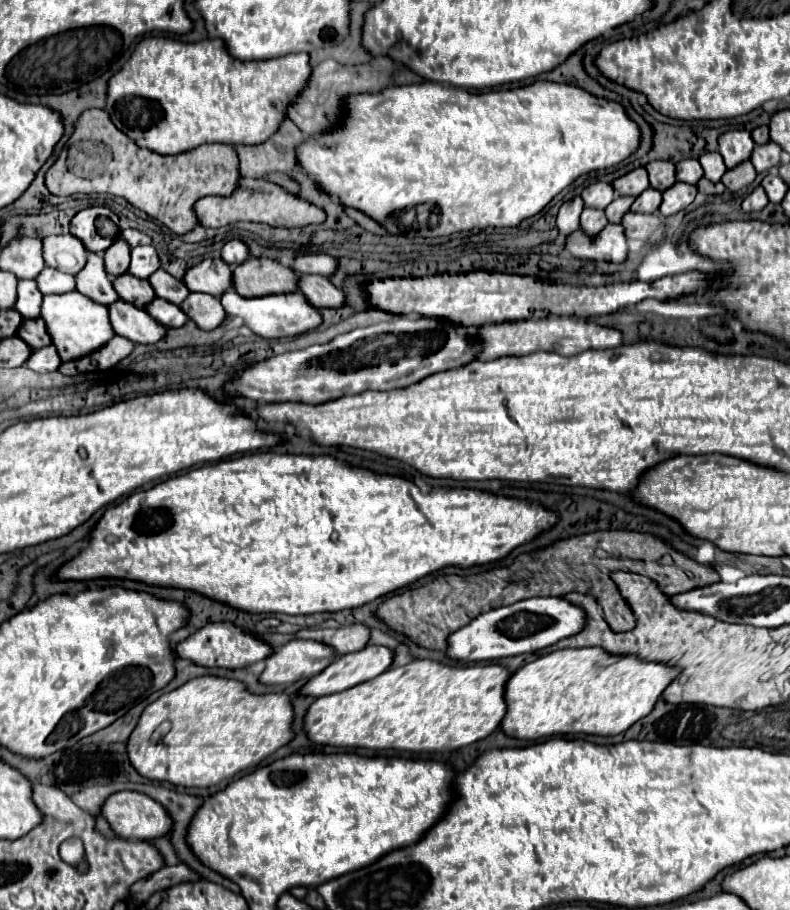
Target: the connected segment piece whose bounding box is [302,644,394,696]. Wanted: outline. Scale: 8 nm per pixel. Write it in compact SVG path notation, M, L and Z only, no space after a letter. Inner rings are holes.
M368 644L358 652L350 652L334 660L324 672L314 676L302 688L302 692L310 696L336 694L376 678L378 674L386 672L392 666L392 662L394 662L394 652L390 648Z

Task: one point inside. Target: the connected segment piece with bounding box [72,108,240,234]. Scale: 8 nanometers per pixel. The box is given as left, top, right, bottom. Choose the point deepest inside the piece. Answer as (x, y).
(166, 187)

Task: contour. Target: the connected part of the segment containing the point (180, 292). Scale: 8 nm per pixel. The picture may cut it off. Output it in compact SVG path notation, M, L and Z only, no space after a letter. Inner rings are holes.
M158 270L154 272L154 276L148 278L150 284L154 286L154 292L158 298L164 298L172 304L182 304L184 298L190 294L190 290L186 288L186 284L174 276L170 276L168 272L164 270Z

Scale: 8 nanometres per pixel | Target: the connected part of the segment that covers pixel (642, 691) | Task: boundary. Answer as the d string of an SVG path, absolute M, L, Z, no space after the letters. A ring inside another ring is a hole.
M598 646L554 650L514 672L506 688L506 702L510 704L510 712L506 712L506 720L502 720L502 730L508 736L516 736L524 740L538 740L556 734L572 734L572 732L614 736L628 730L640 718L648 716L660 702L664 690L680 674L682 668L666 666L662 662L648 662L636 654L610 654Z

